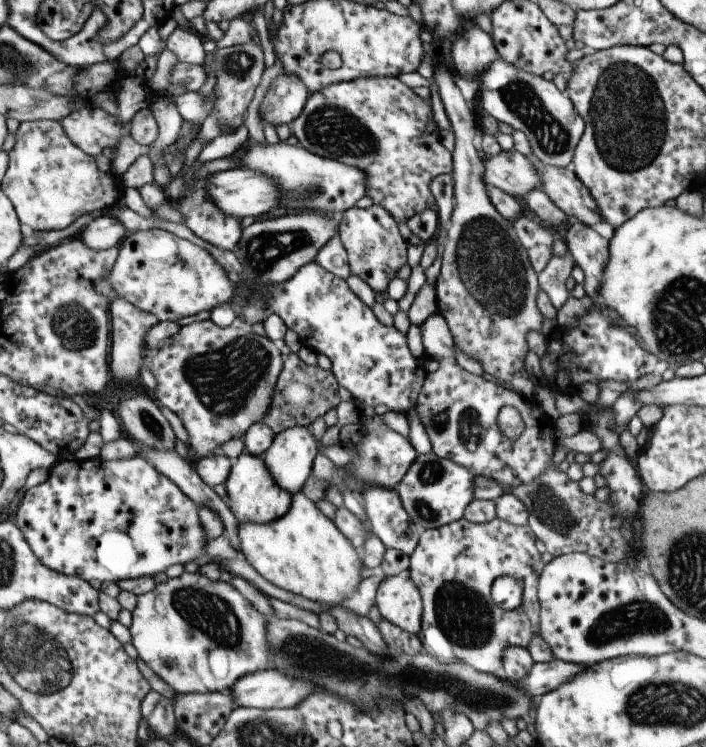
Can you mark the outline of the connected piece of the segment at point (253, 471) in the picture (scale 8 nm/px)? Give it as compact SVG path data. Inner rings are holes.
M244 452L238 456L237 460L236 464L231 467L225 482L226 497L230 500L228 506L232 508L232 514L236 516L236 520L240 524L248 524L248 522L250 524L268 524L268 522L282 518L291 507L292 494L282 490L274 482L262 457Z

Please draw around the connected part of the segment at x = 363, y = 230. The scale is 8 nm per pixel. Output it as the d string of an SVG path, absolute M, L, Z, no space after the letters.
M376 205L367 209L348 209L341 215L338 234L348 254L351 274L366 282L375 293L386 294L390 280L396 278L400 268L407 263L408 245L402 239L392 214Z

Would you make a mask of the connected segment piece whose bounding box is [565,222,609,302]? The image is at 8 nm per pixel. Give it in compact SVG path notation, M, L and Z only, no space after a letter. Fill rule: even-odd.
M576 222L566 232L565 243L572 258L576 260L576 265L584 272L583 286L586 294L597 302L598 286L602 282L609 256L609 240L590 226Z

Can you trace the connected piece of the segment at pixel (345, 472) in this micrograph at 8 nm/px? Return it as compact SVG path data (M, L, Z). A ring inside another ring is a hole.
M380 415L374 418L363 416L365 433L362 440L354 447L356 459L350 461L340 469L346 488L352 492L362 490L366 486L382 486L382 488L396 489L398 482L408 472L410 466L418 456L412 443L403 435L390 429Z

